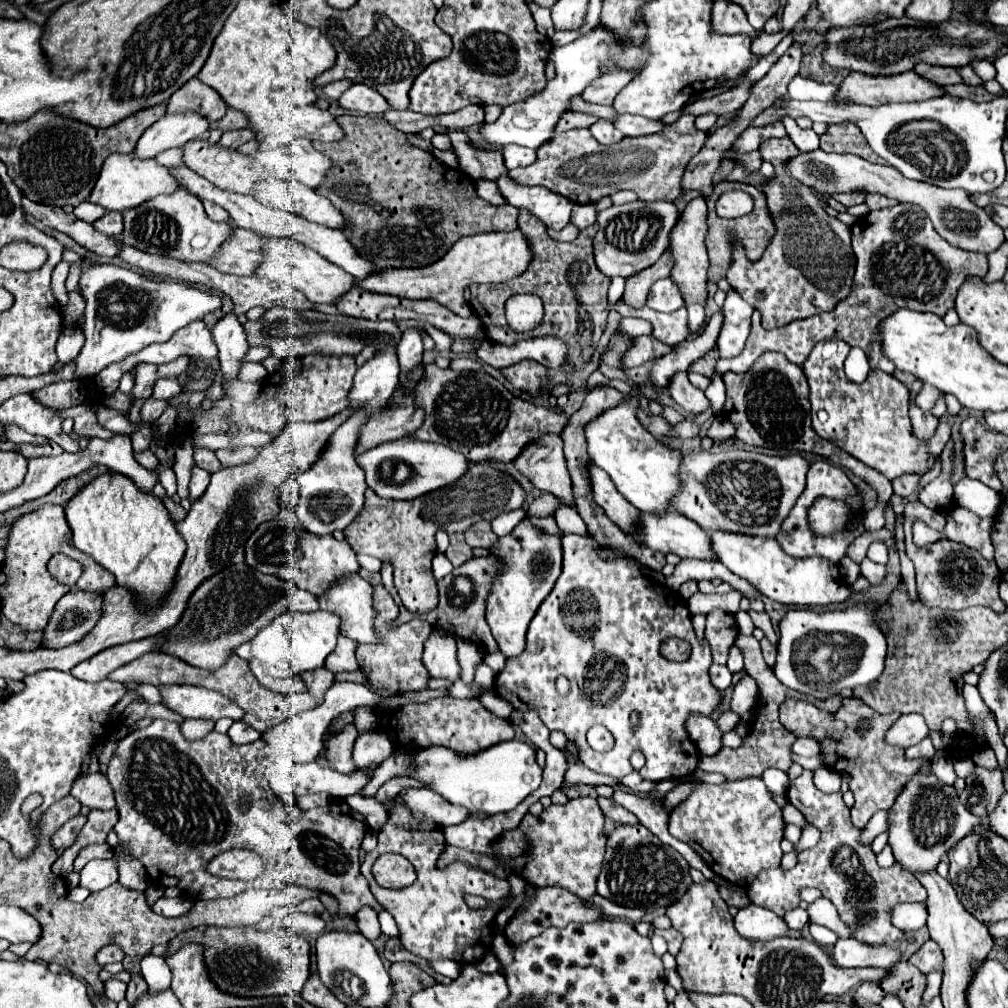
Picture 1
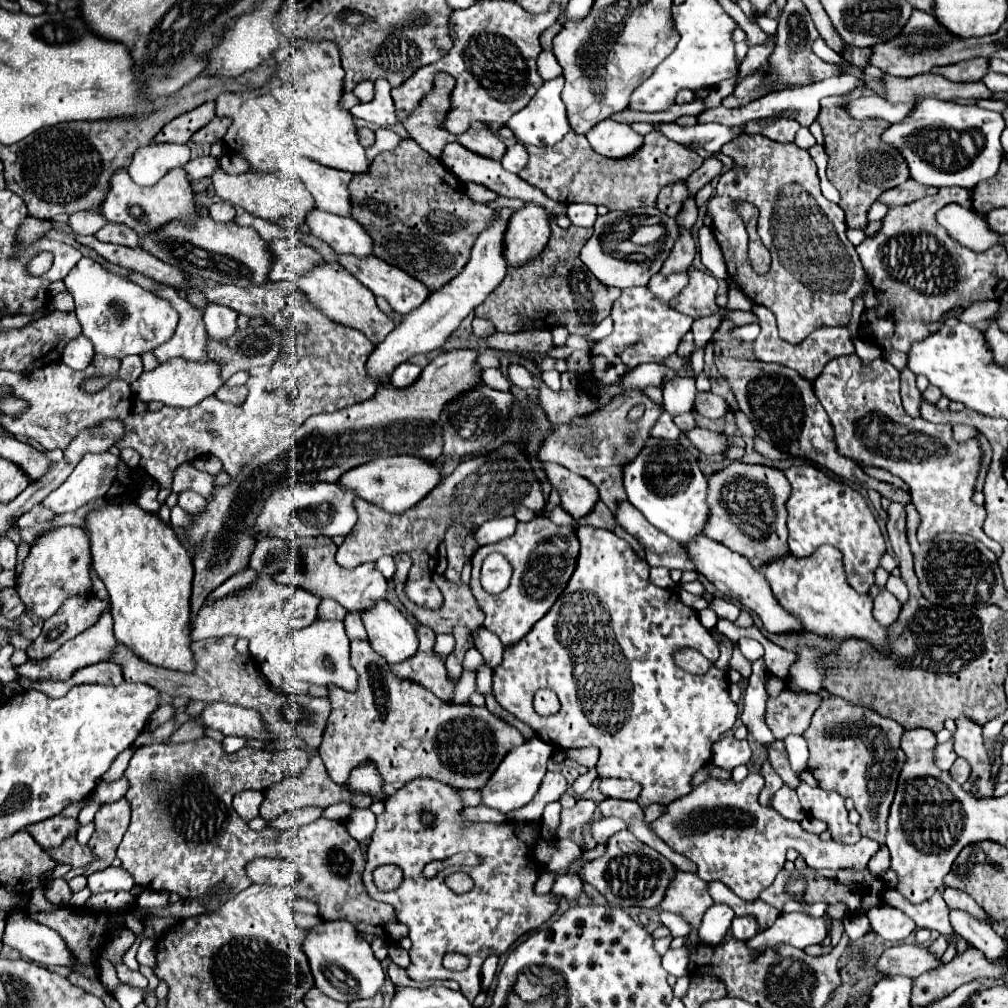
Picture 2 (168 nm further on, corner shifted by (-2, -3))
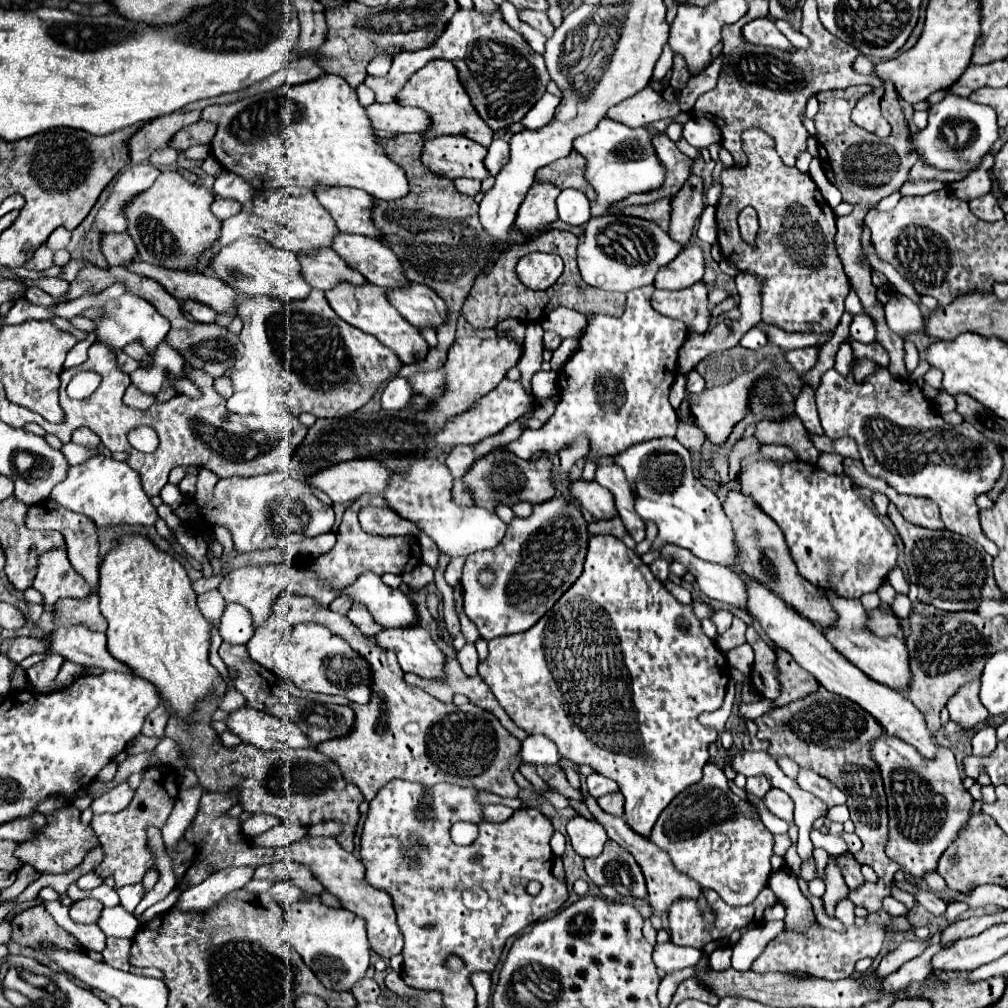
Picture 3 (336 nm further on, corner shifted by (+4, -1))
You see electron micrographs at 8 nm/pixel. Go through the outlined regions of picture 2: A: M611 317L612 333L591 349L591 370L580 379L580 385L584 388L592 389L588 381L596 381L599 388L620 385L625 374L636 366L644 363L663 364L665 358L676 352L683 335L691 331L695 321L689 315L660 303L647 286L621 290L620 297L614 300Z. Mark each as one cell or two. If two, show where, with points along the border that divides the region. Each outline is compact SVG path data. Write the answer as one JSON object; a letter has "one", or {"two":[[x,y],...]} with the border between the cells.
{"A":"one"}

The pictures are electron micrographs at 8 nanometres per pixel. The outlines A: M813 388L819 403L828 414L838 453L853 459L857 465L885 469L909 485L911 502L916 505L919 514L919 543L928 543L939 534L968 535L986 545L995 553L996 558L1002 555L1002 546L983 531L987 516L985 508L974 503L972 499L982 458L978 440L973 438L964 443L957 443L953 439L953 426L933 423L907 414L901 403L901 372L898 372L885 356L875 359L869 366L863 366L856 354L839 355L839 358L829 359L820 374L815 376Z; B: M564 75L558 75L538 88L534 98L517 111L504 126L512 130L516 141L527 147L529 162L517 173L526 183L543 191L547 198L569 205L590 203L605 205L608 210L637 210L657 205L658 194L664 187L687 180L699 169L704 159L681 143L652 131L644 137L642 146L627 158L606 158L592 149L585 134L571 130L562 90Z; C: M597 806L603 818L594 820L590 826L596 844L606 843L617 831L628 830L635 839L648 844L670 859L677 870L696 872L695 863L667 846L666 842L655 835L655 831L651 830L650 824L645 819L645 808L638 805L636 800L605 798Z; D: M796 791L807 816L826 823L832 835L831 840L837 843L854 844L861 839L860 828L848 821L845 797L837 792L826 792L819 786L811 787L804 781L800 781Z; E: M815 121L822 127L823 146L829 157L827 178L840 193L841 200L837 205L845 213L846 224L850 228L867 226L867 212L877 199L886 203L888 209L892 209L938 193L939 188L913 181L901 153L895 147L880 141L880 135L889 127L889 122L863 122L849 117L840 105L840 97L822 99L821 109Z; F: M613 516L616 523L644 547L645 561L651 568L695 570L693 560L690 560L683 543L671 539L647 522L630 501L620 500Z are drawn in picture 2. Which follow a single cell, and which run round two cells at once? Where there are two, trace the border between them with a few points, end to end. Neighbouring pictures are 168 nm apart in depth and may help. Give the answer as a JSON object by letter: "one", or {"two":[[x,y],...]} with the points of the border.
{"A":"one","B":{"two":[[570,129],[558,142],[551,146],[531,145],[527,148]]},"C":{"two":[[603,818],[605,816],[621,818],[627,824],[627,829]]},"D":"one","E":{"two":[[909,178],[897,186],[886,189],[878,198]]},"F":"one"}

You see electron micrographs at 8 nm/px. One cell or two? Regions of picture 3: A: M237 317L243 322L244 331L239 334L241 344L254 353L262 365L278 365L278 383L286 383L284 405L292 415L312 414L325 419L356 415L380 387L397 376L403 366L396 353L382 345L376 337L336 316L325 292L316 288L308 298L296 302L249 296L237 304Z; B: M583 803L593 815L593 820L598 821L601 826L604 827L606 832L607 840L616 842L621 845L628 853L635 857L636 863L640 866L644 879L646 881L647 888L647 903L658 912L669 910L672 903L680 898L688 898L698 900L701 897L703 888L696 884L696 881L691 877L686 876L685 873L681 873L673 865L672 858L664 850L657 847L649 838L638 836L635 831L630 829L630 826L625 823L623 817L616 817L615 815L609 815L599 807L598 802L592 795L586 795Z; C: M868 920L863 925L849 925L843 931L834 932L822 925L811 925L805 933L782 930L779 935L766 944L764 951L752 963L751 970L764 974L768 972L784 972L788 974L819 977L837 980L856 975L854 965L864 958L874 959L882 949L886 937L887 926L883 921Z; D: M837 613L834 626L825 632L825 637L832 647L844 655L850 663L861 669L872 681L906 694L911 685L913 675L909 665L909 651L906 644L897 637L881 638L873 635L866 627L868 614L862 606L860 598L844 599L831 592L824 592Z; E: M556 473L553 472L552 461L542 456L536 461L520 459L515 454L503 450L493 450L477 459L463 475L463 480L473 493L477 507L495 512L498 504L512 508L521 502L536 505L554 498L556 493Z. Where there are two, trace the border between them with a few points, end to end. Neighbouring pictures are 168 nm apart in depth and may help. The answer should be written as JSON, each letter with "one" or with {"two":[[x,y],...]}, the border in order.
{"A":"one","B":"one","C":"one","D":"one","E":"one"}

